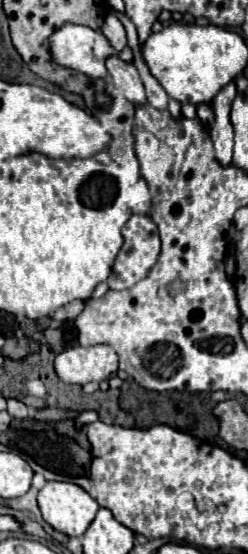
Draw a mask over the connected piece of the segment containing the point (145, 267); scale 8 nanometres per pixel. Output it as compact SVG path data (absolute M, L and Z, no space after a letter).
M135 214L123 226L125 244L115 258L107 284L111 290L125 290L143 280L161 254L161 238L155 222L145 214Z

